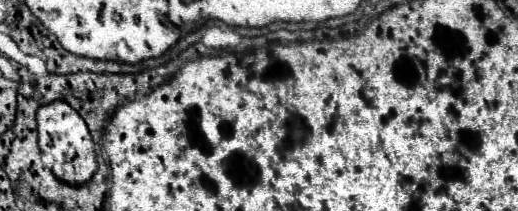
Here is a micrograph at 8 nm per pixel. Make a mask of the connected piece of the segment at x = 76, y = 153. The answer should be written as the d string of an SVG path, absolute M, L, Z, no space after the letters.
M53 101L49 105L41 105L37 111L37 131L39 131L39 147L43 153L51 153L55 157L53 173L57 179L67 181L71 185L81 185L91 179L97 169L93 139L83 121L83 117L65 101Z

